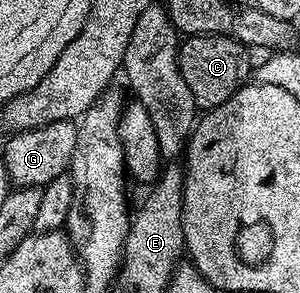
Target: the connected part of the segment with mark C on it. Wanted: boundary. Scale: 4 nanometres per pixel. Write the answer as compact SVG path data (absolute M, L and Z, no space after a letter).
M185 36L177 50L177 61L183 82L187 82L191 98L201 110L223 106L251 76L247 48L229 36Z

